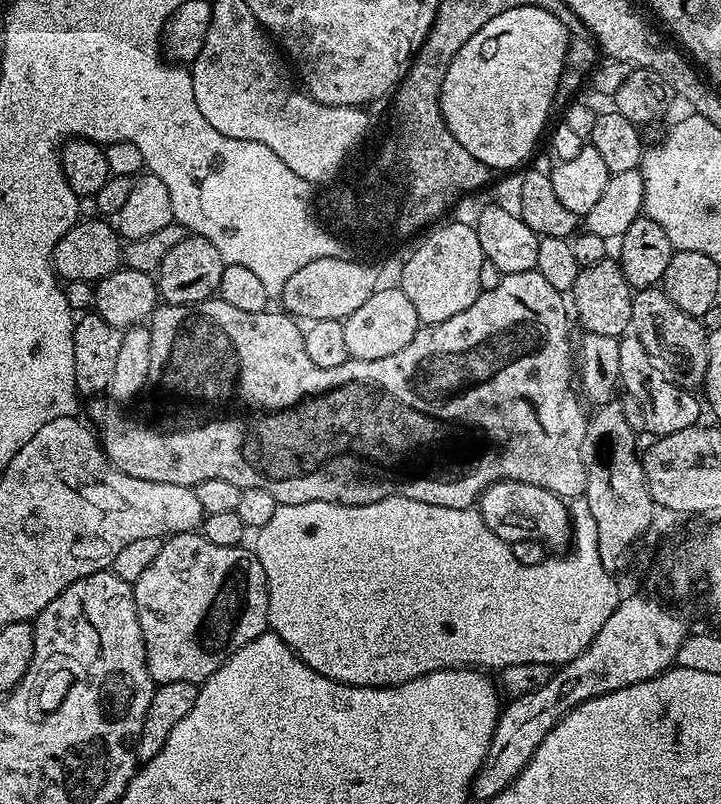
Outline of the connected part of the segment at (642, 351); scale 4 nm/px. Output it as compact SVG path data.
M625 334L619 337L620 345L618 346L618 374L620 375L619 387L630 398L634 398L634 402L638 402L639 423L644 423L644 428L648 432L652 432L653 437L665 436L666 434L674 434L674 430L686 430L692 424L700 424L700 408L702 412L702 404L699 399L695 400L693 393L682 385L674 383L668 379L667 375L658 367L657 361L646 350L646 346L642 346L642 342L635 334Z

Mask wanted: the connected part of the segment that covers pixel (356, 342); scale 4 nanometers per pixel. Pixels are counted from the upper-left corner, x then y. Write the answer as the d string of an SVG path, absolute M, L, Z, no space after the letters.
M399 286L392 288L377 287L376 292L354 310L344 321L346 330L346 350L349 357L354 360L373 360L374 358L386 358L389 354L398 354L410 338L422 326L422 321L418 318L418 310L414 310L414 305L410 298Z

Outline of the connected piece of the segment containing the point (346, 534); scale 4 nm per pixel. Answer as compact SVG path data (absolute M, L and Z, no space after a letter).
M387 496L369 504L282 504L274 510L270 522L258 529L255 536L254 551L258 562L262 562L262 570L266 570L268 583L268 628L282 638L282 642L299 656L300 661L310 665L318 674L336 680L339 684L352 684L355 688L390 688L446 668L479 666L484 670L504 668L498 679L499 687L503 691L505 688L509 697L524 696L538 684L536 668L532 664L559 666L574 659L587 648L598 630L602 630L606 618L614 614L622 599L622 591L616 585L617 577L608 572L606 566L602 566L602 558L598 558L595 535L577 533L573 535L567 551L560 554L565 556L557 560L546 558L538 566L526 566L514 558L512 544L486 526L475 507L434 506L430 502L414 502L414 498L405 496Z

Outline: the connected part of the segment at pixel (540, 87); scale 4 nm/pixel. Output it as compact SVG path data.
M526 2L492 18L492 24L456 56L456 64L450 64L440 91L440 109L446 126L478 162L486 162L494 170L516 168L536 148L548 111L556 100L556 87L564 69L568 53L570 32L565 21L546 10L539 3Z

